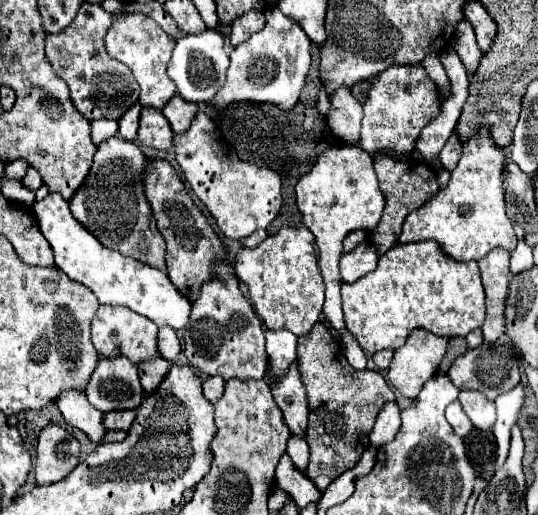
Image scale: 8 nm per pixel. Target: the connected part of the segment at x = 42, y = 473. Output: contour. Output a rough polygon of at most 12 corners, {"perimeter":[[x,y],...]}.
{"perimeter":[[60,425],[38,435],[36,483],[80,463],[80,443]]}

